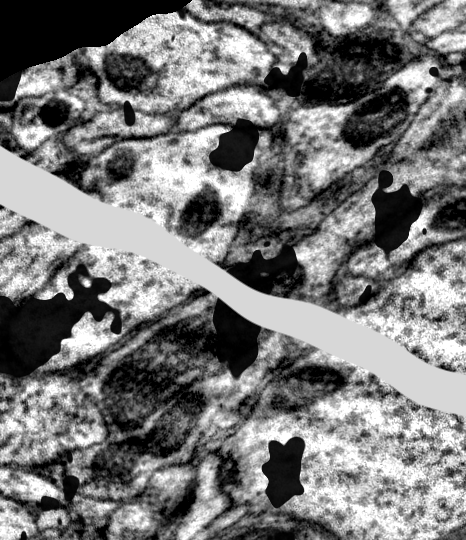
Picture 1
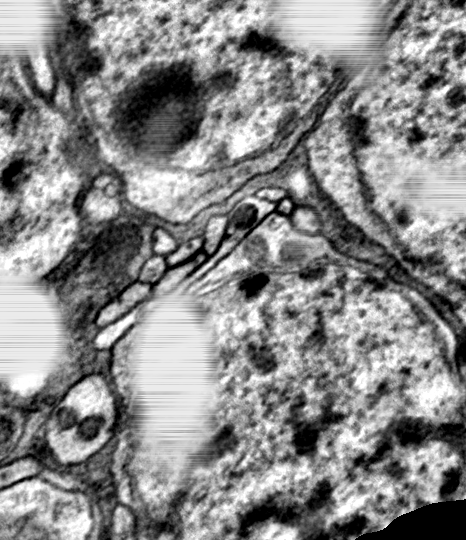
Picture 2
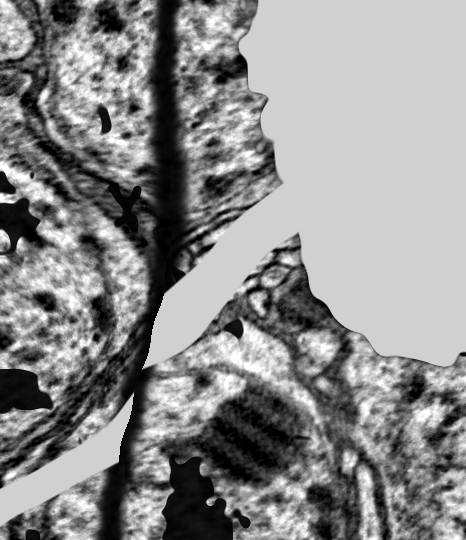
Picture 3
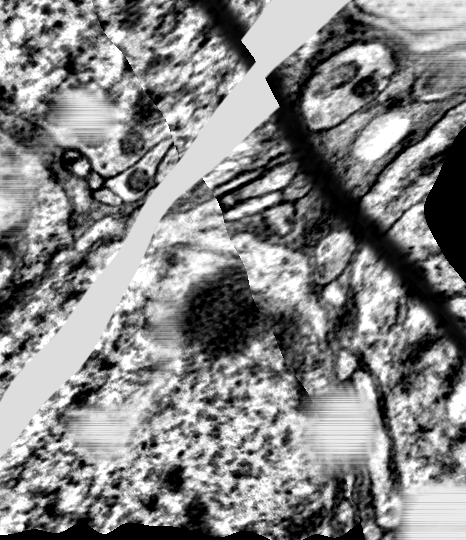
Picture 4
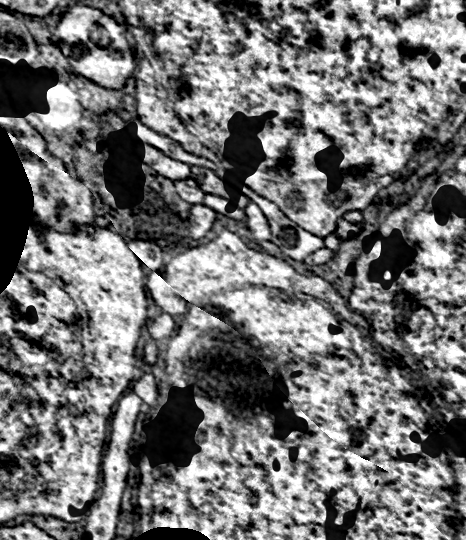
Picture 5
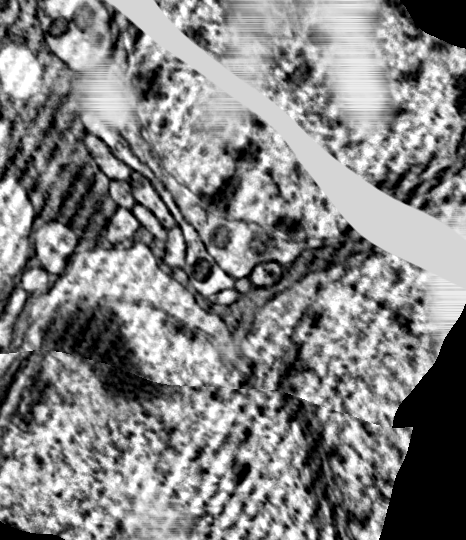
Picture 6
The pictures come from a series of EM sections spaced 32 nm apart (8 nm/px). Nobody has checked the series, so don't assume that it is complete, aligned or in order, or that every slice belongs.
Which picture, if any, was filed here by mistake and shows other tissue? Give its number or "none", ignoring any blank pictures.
1

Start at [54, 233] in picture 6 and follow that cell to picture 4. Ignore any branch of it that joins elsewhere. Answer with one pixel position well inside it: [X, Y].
[335, 251]

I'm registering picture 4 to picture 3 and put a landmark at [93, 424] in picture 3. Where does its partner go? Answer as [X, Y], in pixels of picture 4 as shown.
[1, 353]

